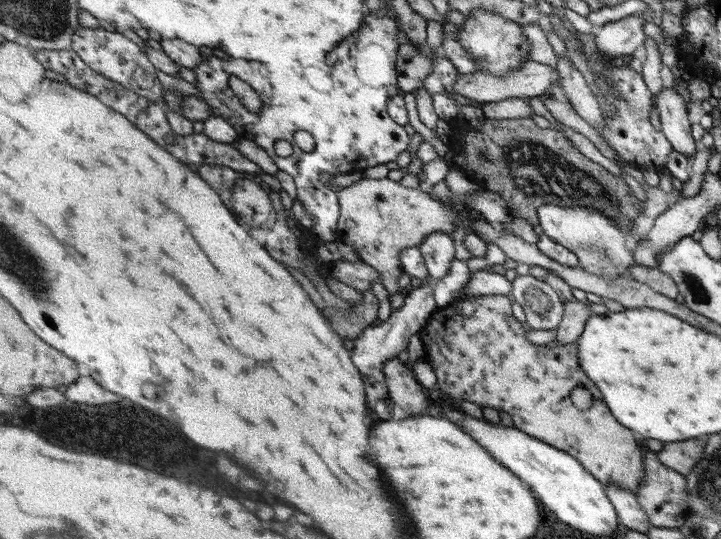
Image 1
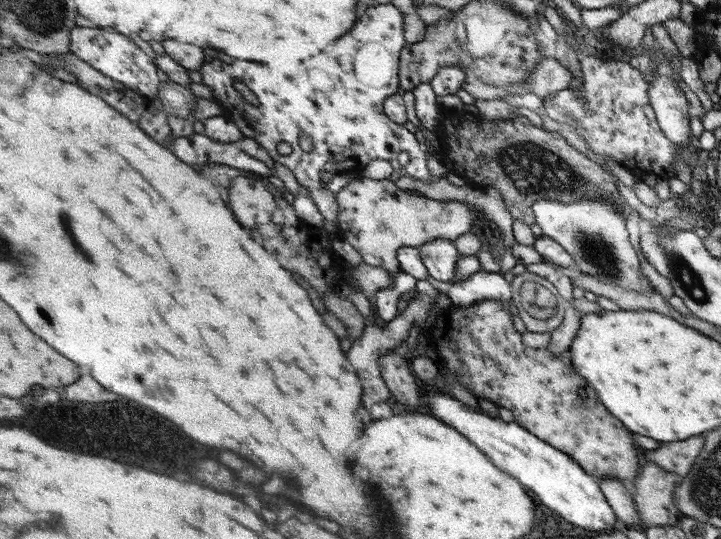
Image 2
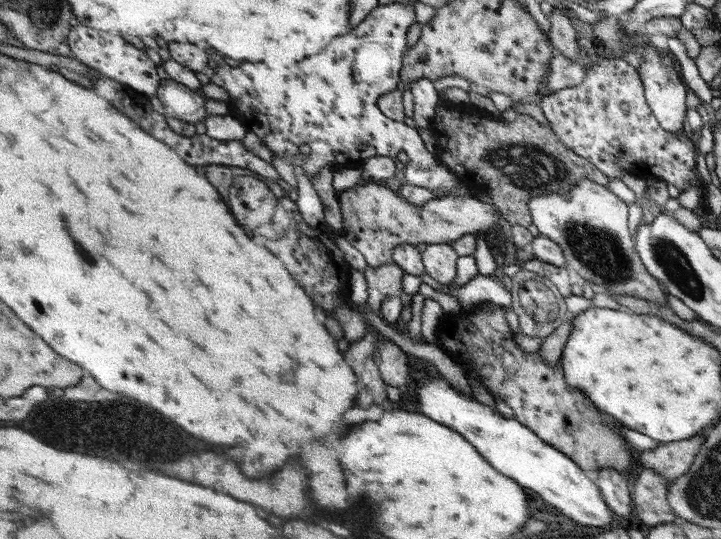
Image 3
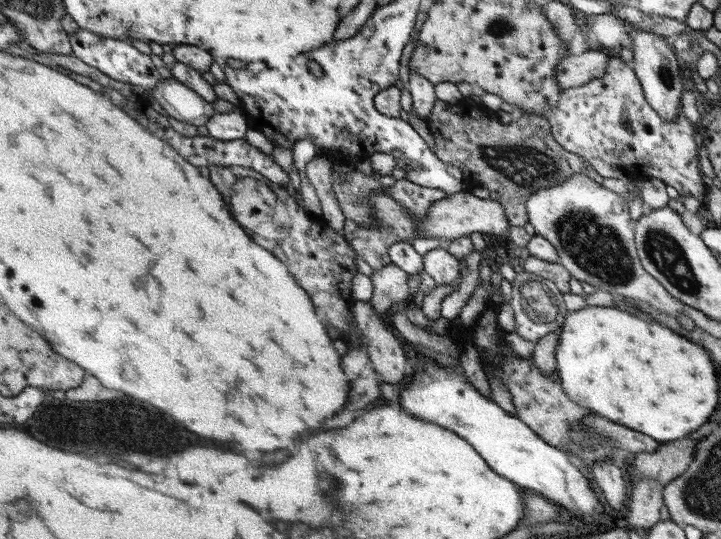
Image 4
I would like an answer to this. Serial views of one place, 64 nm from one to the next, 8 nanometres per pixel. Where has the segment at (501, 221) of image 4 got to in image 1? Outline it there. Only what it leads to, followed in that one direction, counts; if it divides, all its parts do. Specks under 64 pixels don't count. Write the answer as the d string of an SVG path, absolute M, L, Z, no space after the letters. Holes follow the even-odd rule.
M363 178L357 184L343 188L337 192L341 200L341 220L337 242L355 250L355 254L373 266L381 274L381 282L393 296L399 292L399 278L407 272L403 264L403 252L407 248L419 248L425 244L427 236L435 232L453 234L455 220L461 220L455 210L447 208L441 200L433 200L429 192L421 192L417 188L405 188L399 182L389 178L385 180L369 180Z

